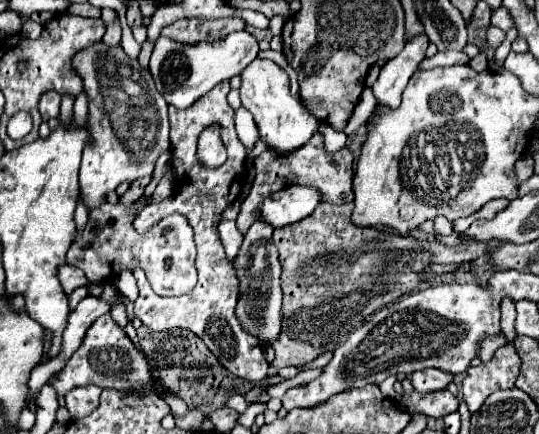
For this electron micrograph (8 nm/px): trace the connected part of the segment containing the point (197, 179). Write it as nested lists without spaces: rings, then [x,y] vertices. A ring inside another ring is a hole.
[[[229,81],[219,83],[209,91],[205,97],[197,99],[187,109],[169,107],[169,121],[171,121],[171,147],[173,157],[171,165],[177,175],[177,189],[171,197],[147,205],[139,217],[135,219],[135,229],[139,233],[145,233],[149,227],[153,227],[157,221],[167,217],[169,213],[181,213],[189,219],[193,233],[195,233],[195,245],[197,245],[197,271],[199,271],[199,283],[183,297],[159,297],[149,287],[143,271],[133,271],[139,287],[139,297],[135,301],[135,317],[143,321],[145,327],[151,331],[167,331],[173,327],[193,331],[203,343],[209,347],[209,351],[217,357],[217,361],[235,377],[241,377],[245,381],[263,381],[267,375],[269,363],[263,357],[263,347],[253,335],[245,333],[235,317],[235,305],[237,305],[237,275],[235,269],[225,259],[223,248],[217,227],[221,221],[221,213],[231,205],[239,193],[241,193],[241,177],[245,171],[245,159],[247,151],[243,143],[239,143],[235,127],[233,127],[233,109],[227,103],[229,93]],[[219,125],[221,127],[221,141],[227,149],[227,161],[217,167],[205,167],[201,159],[197,157],[197,139],[203,129]]]

